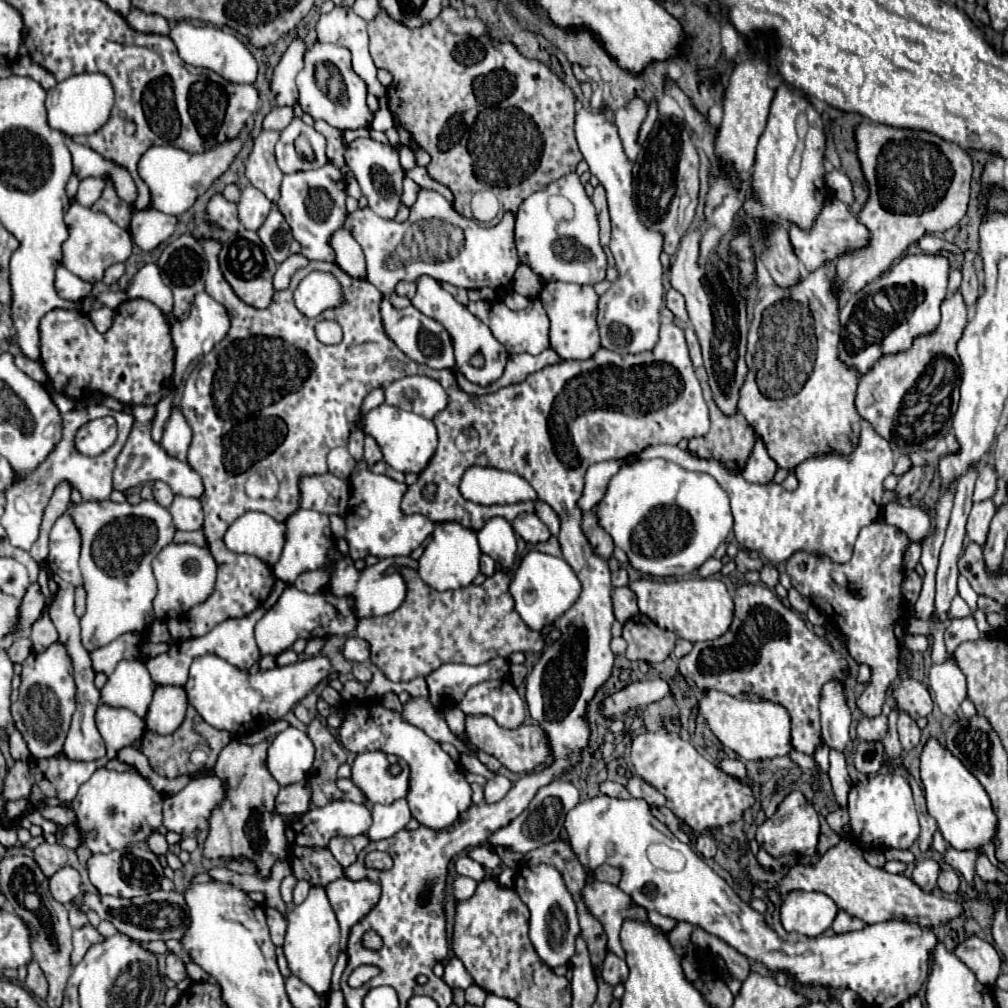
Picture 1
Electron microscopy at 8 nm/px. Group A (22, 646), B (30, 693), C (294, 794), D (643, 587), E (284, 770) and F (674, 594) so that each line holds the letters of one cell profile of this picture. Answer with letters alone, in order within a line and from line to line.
A
B
C
D F
E

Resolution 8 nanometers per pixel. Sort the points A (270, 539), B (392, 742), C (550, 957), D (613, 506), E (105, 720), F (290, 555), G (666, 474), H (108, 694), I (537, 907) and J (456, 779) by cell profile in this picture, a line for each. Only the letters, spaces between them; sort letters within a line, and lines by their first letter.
A
B J
C I
D G
E
F
H

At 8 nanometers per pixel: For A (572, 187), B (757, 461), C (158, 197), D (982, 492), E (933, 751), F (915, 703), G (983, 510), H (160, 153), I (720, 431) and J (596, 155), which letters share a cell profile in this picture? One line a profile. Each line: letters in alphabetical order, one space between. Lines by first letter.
A
B
C H
D
E
F
G
I
J

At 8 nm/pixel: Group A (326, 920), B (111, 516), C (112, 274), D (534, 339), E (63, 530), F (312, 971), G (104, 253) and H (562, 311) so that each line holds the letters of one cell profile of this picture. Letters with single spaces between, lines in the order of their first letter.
A F
B
C
D
E
G
H

